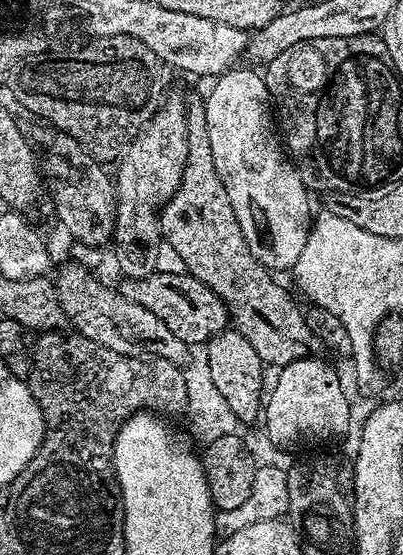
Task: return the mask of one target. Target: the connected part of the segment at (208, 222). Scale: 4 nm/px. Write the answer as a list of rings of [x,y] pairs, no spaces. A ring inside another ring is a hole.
[[[200,99],[189,100],[185,113],[187,114],[187,164],[183,170],[183,182],[179,190],[170,198],[165,207],[161,209],[159,219],[161,222],[161,239],[182,260],[184,271],[193,276],[203,286],[211,286],[215,294],[227,306],[231,317],[232,327],[247,342],[255,354],[259,354],[262,365],[277,364],[284,366],[301,360],[322,351],[319,338],[311,334],[311,326],[307,326],[302,305],[293,301],[293,296],[280,284],[278,277],[270,269],[265,268],[251,254],[251,246],[247,246],[247,238],[243,238],[243,230],[235,218],[235,210],[231,210],[231,198],[227,198],[227,190],[215,170],[215,158],[211,158],[211,134],[207,134],[207,114],[205,105]]]

